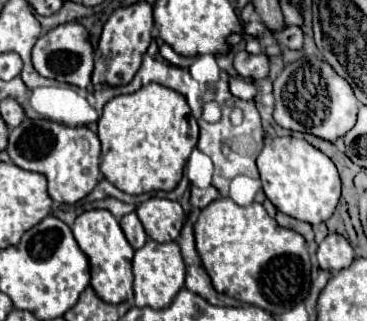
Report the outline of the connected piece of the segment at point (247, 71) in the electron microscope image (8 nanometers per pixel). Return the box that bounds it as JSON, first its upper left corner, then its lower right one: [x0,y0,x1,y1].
[233,50,269,80]

